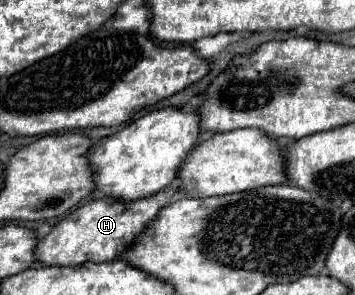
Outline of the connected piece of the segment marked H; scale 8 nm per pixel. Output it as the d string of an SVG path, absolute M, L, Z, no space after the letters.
M165 190L131 204L111 202L111 200L93 200L77 210L69 212L61 222L57 222L47 236L43 236L35 246L35 262L43 266L79 266L83 262L107 262L113 260L131 244L137 234L149 224L157 212L171 202L171 196L177 190Z

